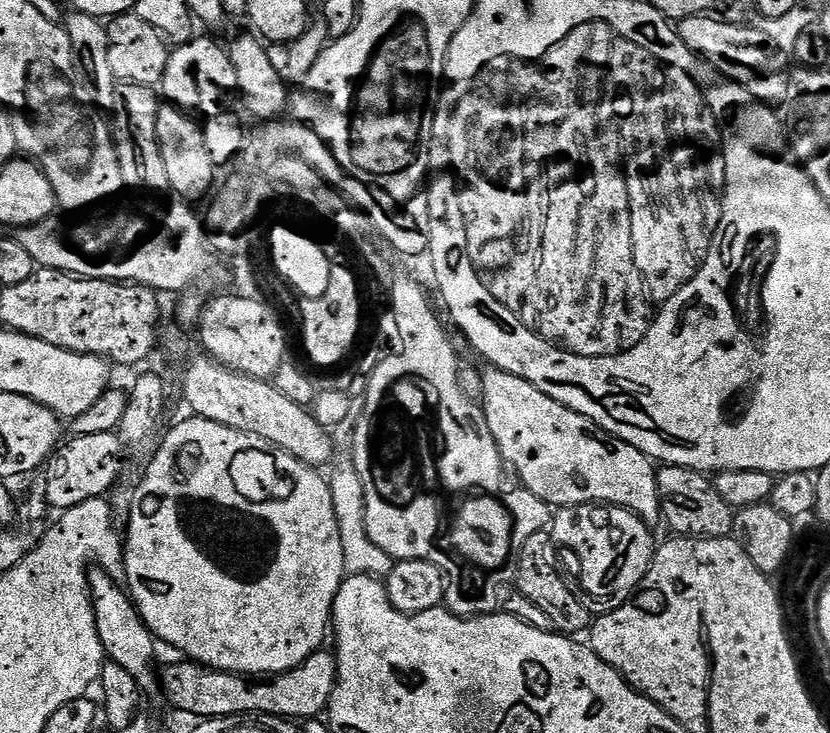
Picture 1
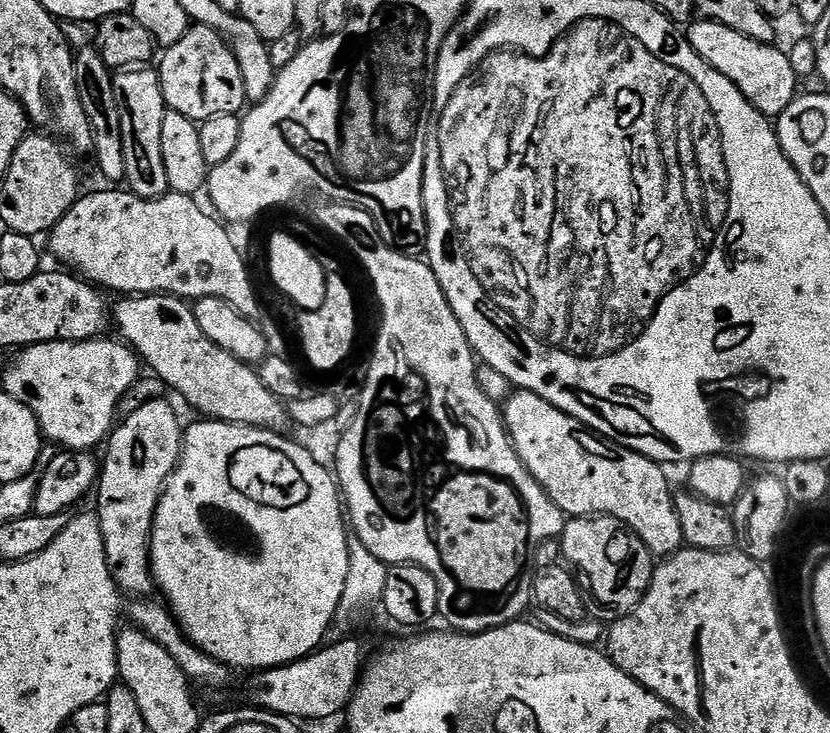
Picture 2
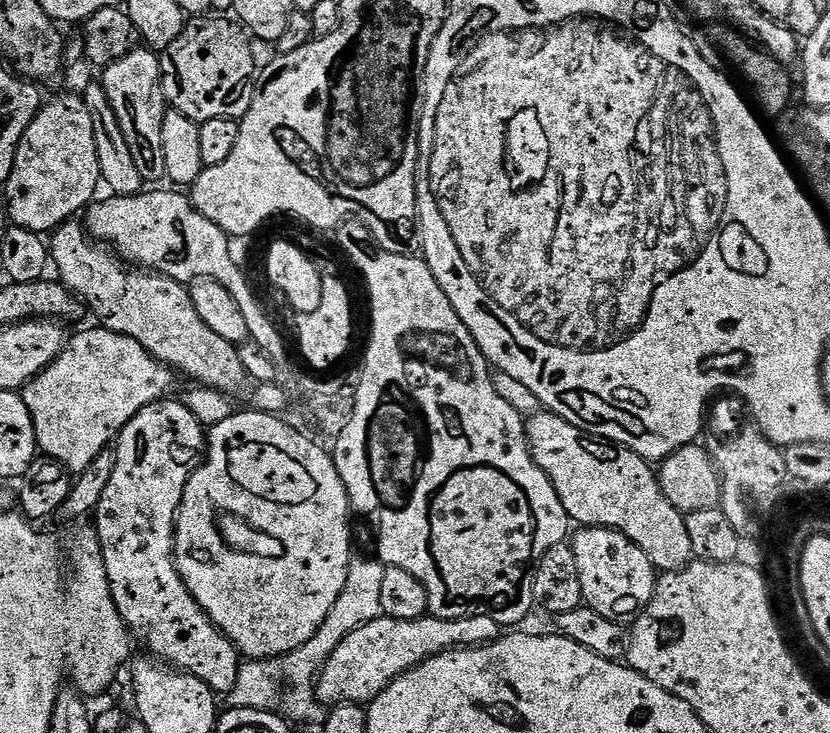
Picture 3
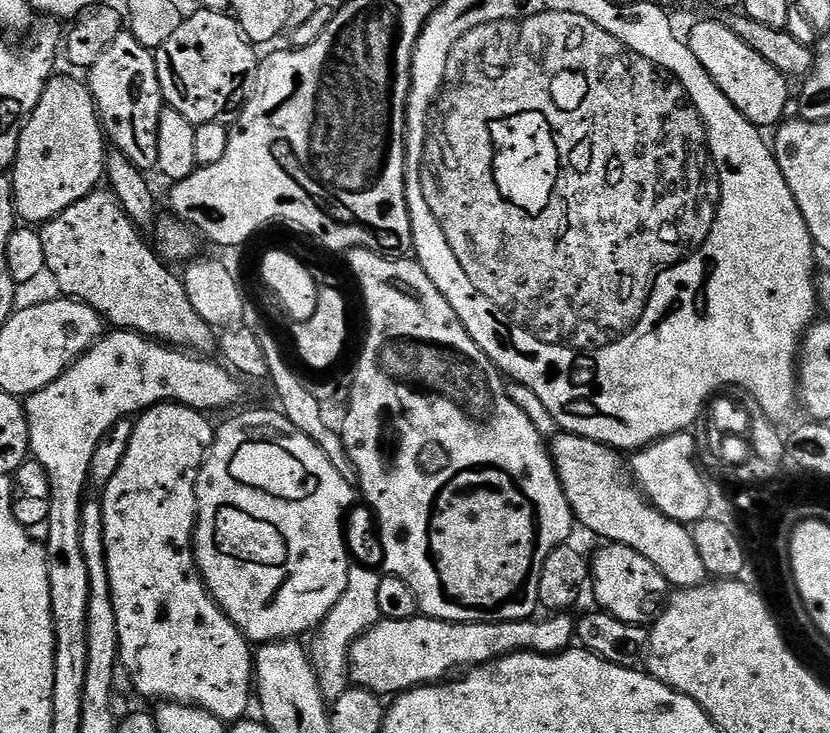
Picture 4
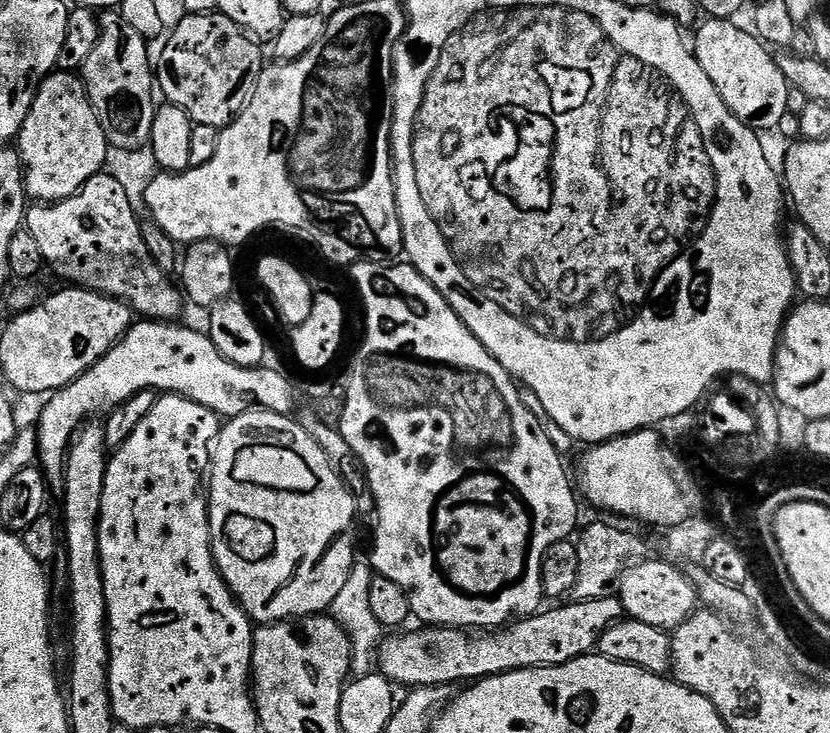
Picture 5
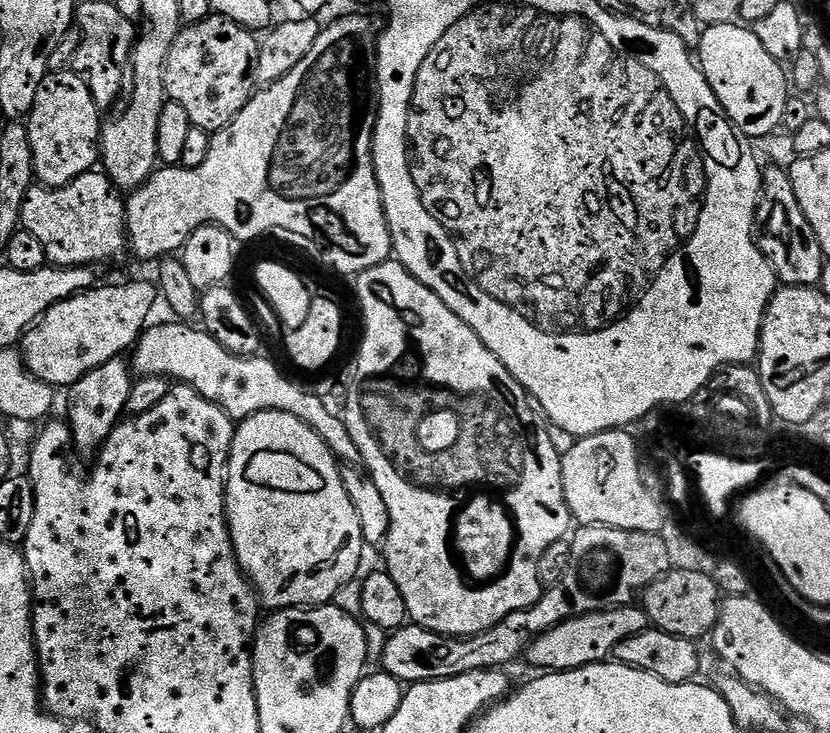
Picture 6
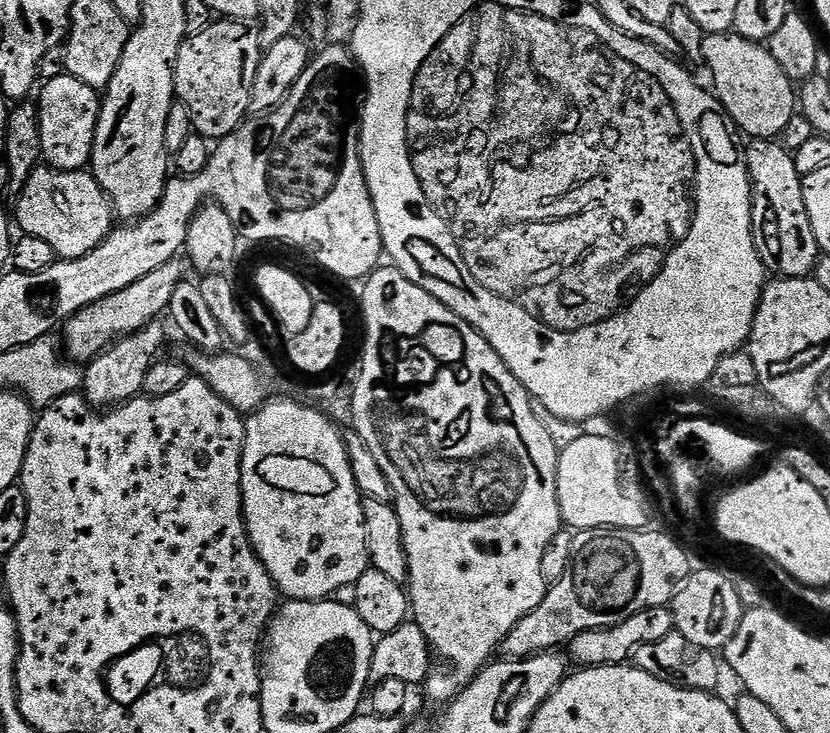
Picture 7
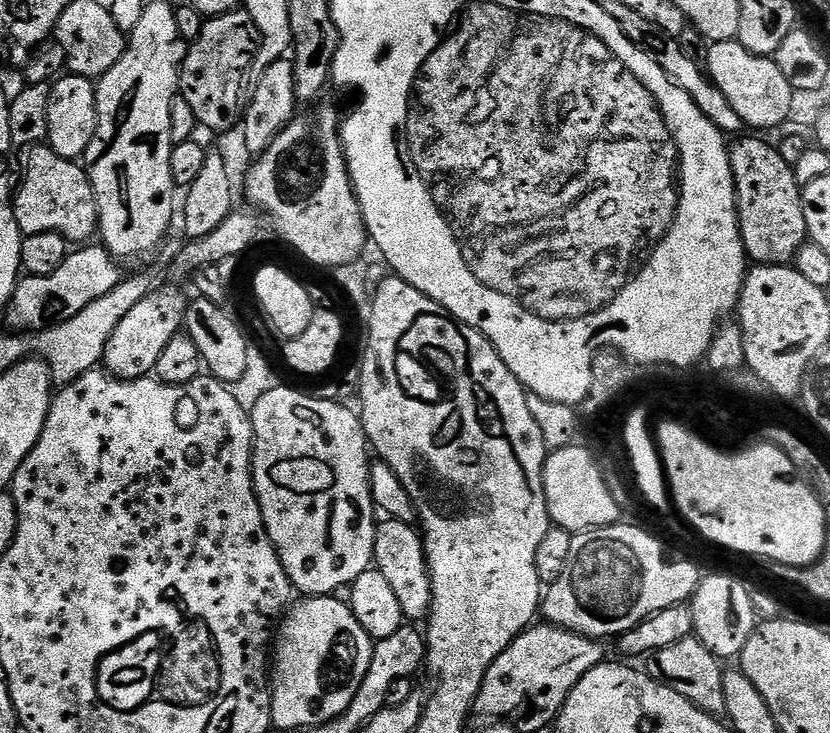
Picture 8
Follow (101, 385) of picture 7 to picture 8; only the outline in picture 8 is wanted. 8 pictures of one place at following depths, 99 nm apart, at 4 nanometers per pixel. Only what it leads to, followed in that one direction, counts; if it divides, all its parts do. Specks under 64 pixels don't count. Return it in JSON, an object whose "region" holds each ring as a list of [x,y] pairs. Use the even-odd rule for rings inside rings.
{"region":[[[153,287],[147,296],[138,302],[114,326],[114,334],[110,334],[110,342],[106,342],[106,350],[102,361],[103,367],[119,380],[137,380],[143,376],[152,376],[158,366],[158,357],[170,343],[170,338],[181,335],[184,326],[184,311],[189,297],[184,296],[180,288]]]}

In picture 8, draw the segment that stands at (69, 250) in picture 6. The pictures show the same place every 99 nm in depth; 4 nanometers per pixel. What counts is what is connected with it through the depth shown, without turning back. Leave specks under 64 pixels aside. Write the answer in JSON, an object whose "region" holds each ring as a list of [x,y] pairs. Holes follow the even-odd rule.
{"region":[[[37,146],[27,153],[28,165],[24,168],[24,181],[14,192],[14,207],[16,221],[24,236],[42,234],[43,232],[57,232],[70,242],[88,242],[91,236],[98,232],[100,219],[96,213],[96,191],[88,180],[88,173],[77,161],[67,160],[47,146]]]}

